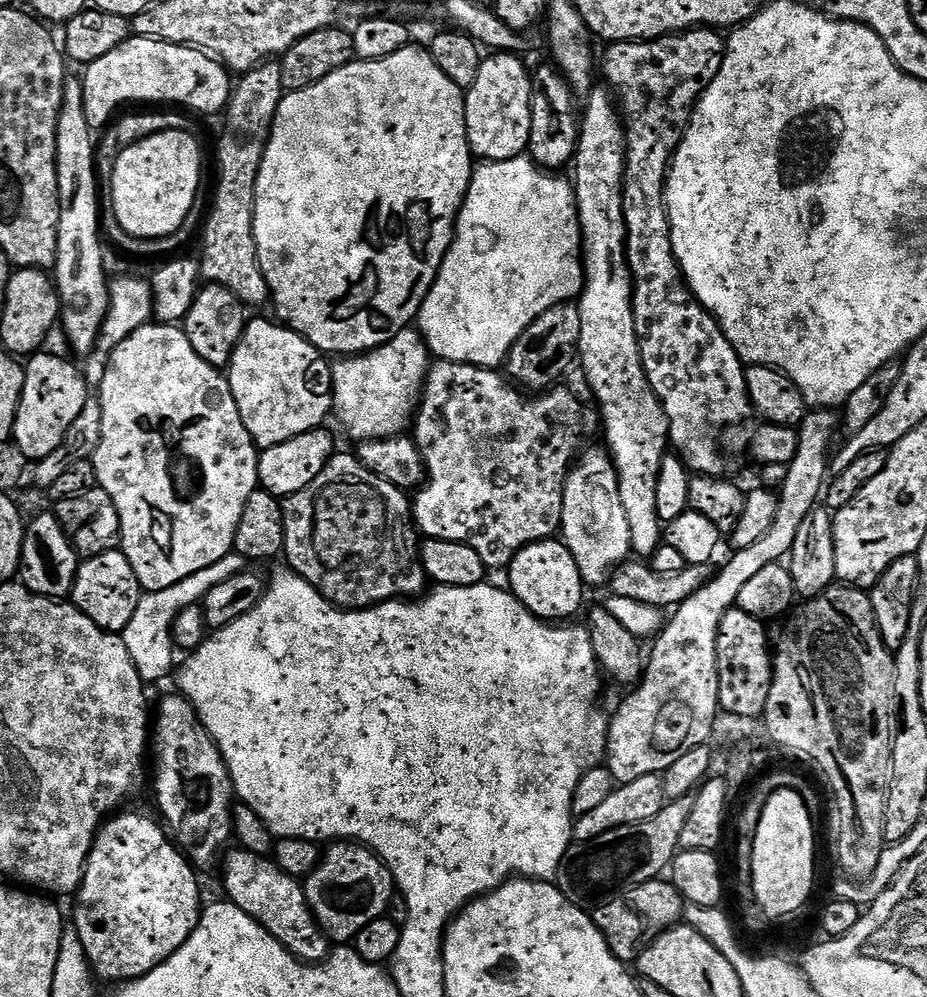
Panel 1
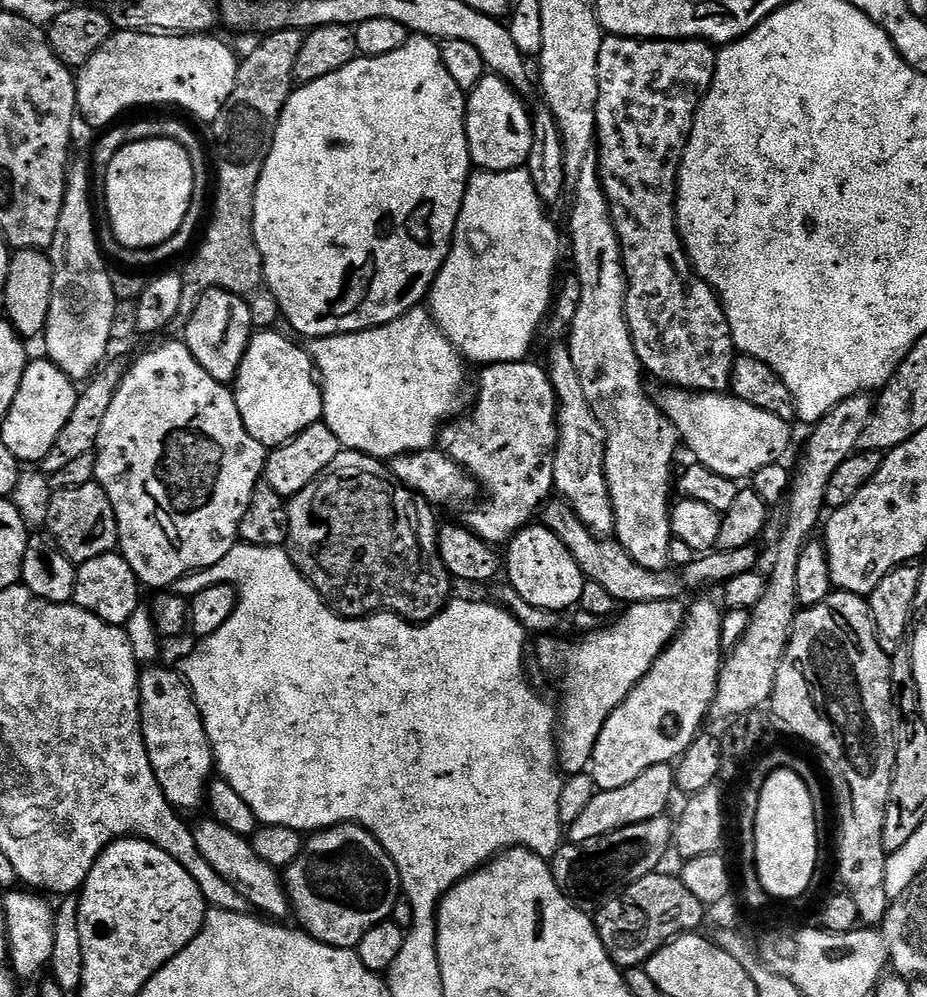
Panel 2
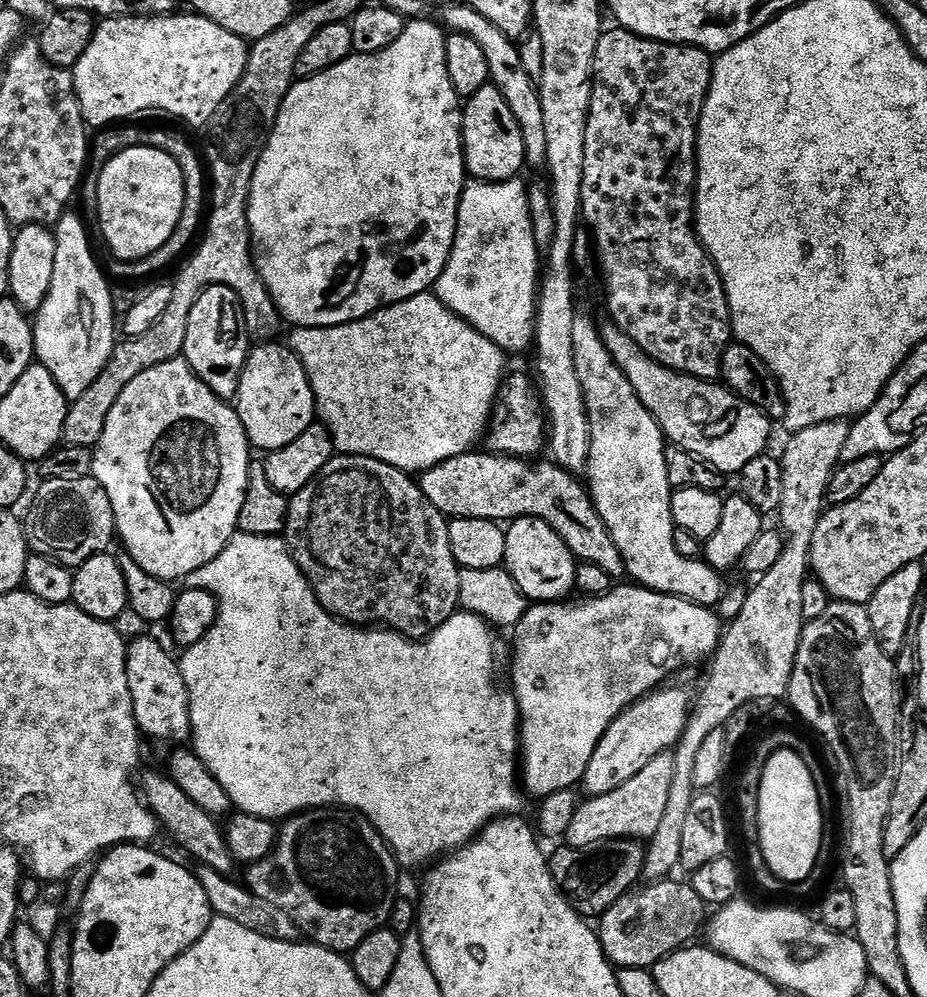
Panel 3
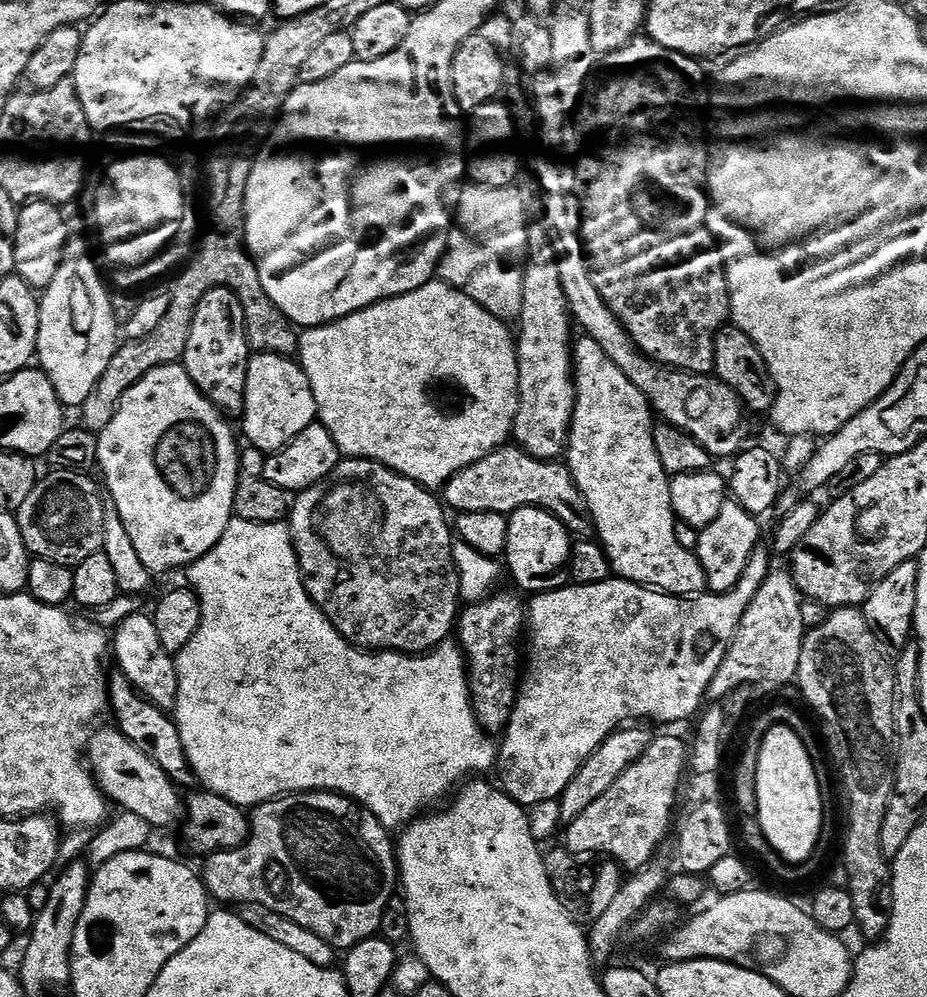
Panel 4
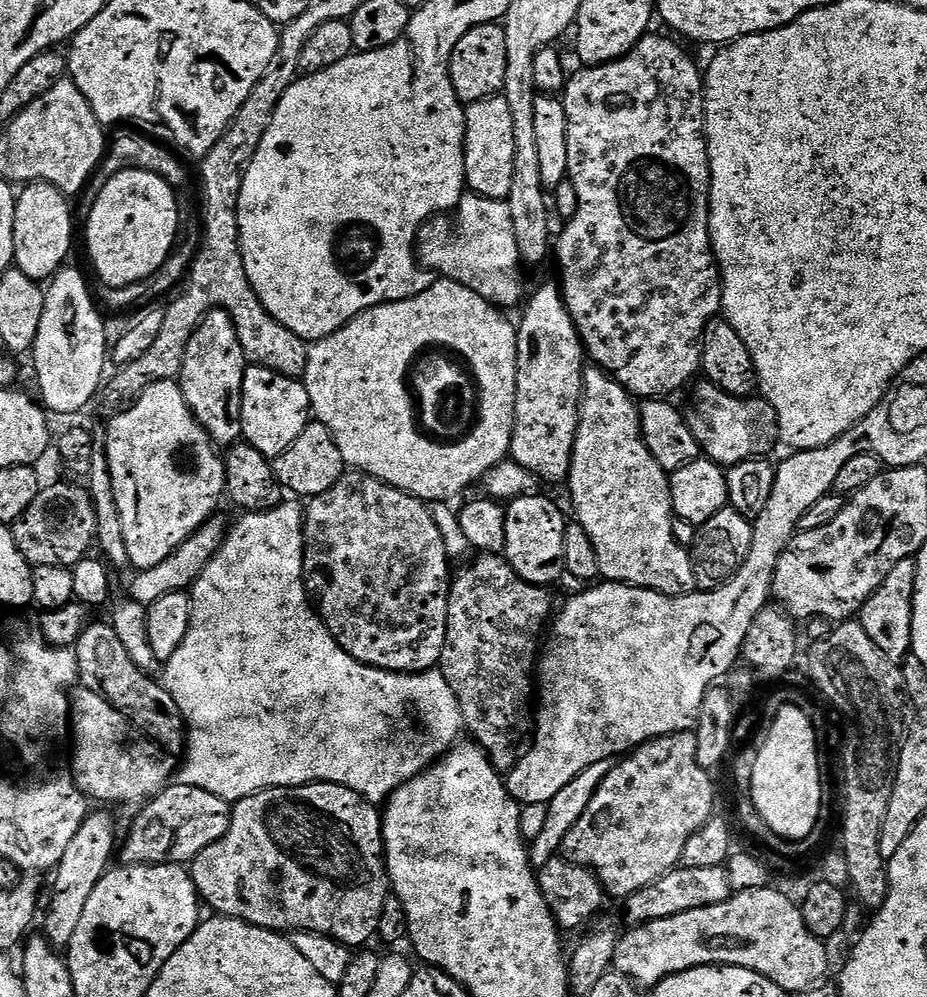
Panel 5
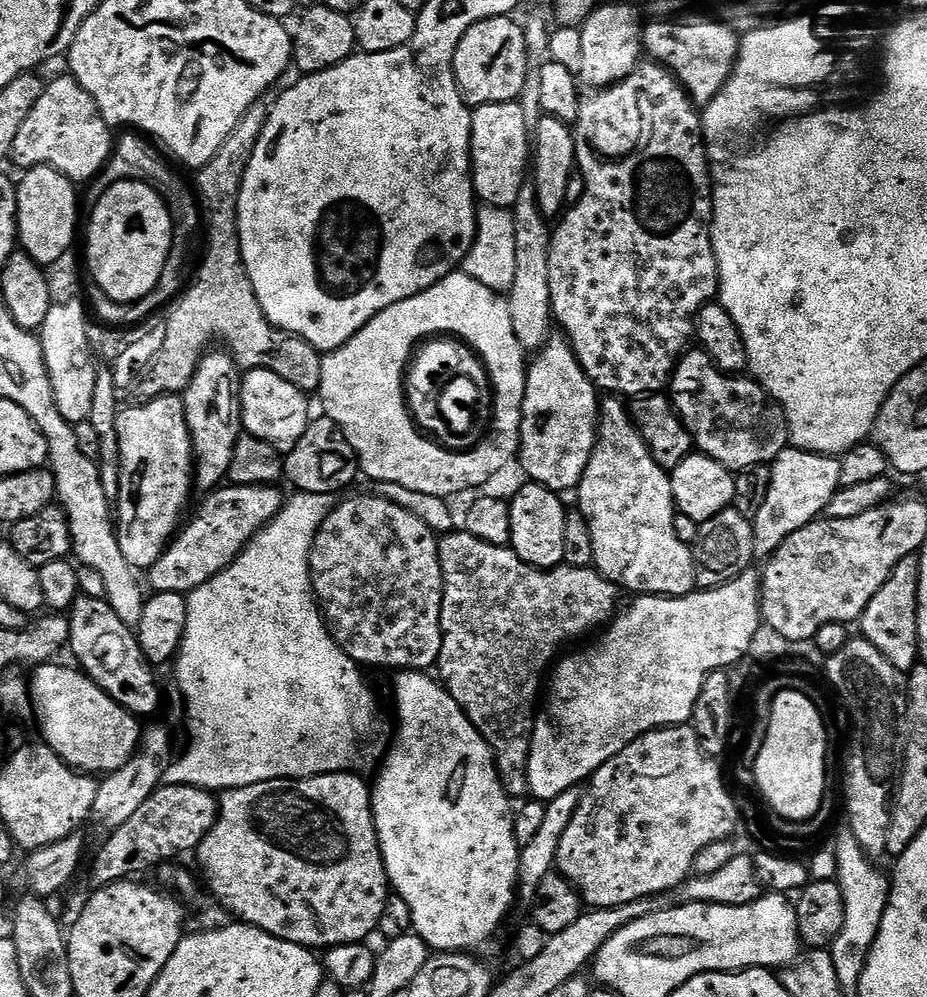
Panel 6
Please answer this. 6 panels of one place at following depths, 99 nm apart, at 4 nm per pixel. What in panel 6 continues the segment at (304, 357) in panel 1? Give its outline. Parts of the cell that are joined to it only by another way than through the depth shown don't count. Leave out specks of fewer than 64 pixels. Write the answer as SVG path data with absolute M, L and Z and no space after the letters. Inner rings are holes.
M247 370L240 381L243 431L254 438L262 438L262 442L270 442L270 446L286 454L296 445L298 438L306 434L310 423L308 400L298 386L290 386L286 378L278 378L278 374L270 370Z

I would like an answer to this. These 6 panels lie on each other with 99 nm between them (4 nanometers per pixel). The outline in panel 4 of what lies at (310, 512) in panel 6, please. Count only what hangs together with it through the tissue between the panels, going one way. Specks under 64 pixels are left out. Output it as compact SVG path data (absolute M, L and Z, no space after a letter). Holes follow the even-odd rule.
M234 518L226 526L222 538L218 538L216 545L205 556L191 564L186 575L189 580L187 583L200 599L202 622L198 626L198 634L194 634L194 638L190 638L183 650L174 656L178 674L174 719L192 773L207 791L245 810L298 792L338 792L370 810L383 828L400 830L417 819L427 809L424 808L427 804L442 799L448 791L451 793L469 778L488 774L484 772L497 767L498 744L476 719L476 712L472 708L472 691L468 689L466 657L459 647L455 643L445 642L427 654L405 656L402 652L370 652L348 643L348 639L333 629L320 607L308 597L287 523L258 524Z

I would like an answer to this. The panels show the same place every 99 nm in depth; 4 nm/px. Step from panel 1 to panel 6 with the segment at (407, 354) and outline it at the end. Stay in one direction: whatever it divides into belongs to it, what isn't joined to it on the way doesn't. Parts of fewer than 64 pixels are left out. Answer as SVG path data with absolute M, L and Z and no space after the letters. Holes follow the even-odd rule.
M463 270L449 271L434 286L422 290L422 294L414 294L414 298L406 298L378 314L350 342L343 344L338 350L327 353L322 359L322 382L318 399L324 407L323 415L332 420L346 434L350 446L356 451L358 468L369 476L372 482L398 482L398 486L407 486L409 490L419 490L422 494L434 494L445 498L453 498L467 488L480 488L491 476L496 476L508 463L517 459L520 451L520 431L522 430L522 402L526 398L526 378L529 361L522 342L518 342L518 334L514 334L514 326L510 322L510 306L501 293L482 286L474 278L467 276ZM432 328L452 328L455 332L464 332L464 338L472 336L472 344L488 356L488 364L492 364L494 377L494 394L496 409L490 427L483 433L480 443L467 450L449 450L431 439L416 433L417 425L406 414L400 400L400 364L404 364L404 352L408 352L408 344L420 336L420 332L432 332Z

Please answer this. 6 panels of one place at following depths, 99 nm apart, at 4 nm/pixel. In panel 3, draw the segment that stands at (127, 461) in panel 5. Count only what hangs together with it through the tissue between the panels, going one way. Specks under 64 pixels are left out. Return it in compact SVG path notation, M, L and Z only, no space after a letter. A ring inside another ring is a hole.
M181 358L150 366L150 370L142 370L142 374L138 374L138 378L134 378L134 382L130 382L130 386L122 390L122 394L118 394L118 402L114 402L114 410L110 410L106 426L102 430L102 438L96 443L92 454L92 476L100 483L102 490L106 490L110 506L114 506L116 535L119 543L124 543L123 551L126 555L134 558L134 562L138 562L138 566L142 566L142 570L146 570L146 574L154 578L184 582L188 575L194 574L194 570L202 570L202 566L214 562L214 558L222 554L222 550L236 535L240 527L242 502L246 502L248 470L254 463L252 455L253 449L248 443L248 435L235 407L218 394L214 394L214 390L210 390L210 386L206 386L206 382L202 382L198 374L194 374L192 367Z

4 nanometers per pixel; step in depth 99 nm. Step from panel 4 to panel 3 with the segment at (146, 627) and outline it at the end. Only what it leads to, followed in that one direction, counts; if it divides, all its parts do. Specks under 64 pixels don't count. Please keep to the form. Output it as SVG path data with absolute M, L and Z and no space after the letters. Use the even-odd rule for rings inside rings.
M140 636L128 644L126 678L130 682L130 698L134 702L134 718L141 733L160 744L184 746L192 734L188 680L182 678L179 659L148 636Z

